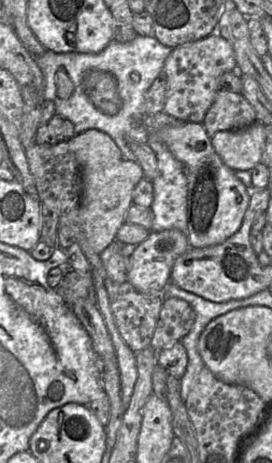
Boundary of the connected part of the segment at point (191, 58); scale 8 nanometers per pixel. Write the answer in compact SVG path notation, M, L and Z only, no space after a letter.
M219 34L183 44L167 57L163 73L167 77L164 113L178 121L202 123L219 91L219 80L226 72L237 71L232 45Z

